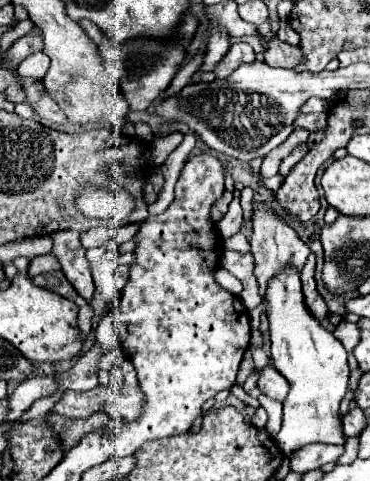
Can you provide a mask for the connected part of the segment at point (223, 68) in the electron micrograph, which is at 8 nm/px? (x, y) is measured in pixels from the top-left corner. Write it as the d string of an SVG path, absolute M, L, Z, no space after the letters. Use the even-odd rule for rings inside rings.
M234 42L228 50L228 54L220 60L220 64L216 66L214 74L218 80L228 78L228 74L232 74L232 70L236 70L236 66L244 64L244 62L254 62L254 50L250 44L246 42Z

